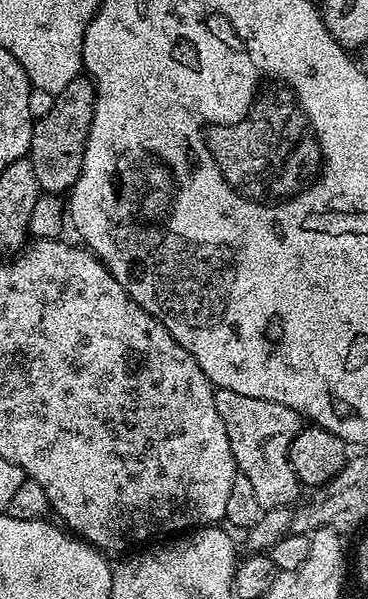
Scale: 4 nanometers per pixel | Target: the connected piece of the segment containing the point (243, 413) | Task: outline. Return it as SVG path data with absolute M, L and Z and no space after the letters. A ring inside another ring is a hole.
M215 389L214 399L216 412L220 412L220 420L224 420L224 428L232 444L237 473L248 476L263 511L289 507L289 502L300 491L298 477L290 463L290 445L298 431L303 429L303 419L284 404L276 404L272 400L256 400L252 396L240 396L231 390Z

